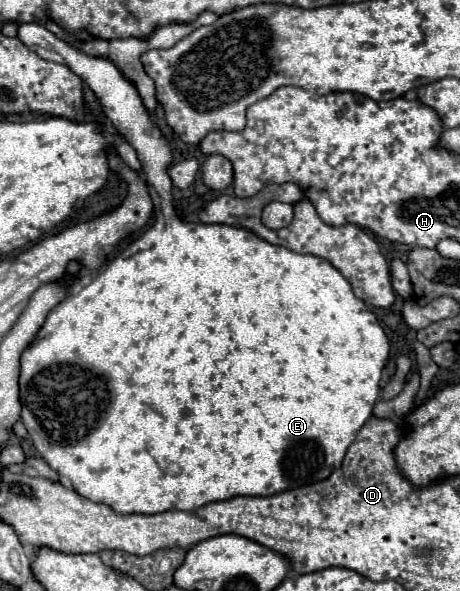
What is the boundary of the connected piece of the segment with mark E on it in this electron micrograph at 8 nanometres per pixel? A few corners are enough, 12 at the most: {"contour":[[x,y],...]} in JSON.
{"contour":[[155,224],[21,354],[77,494],[193,512],[329,478],[389,340],[325,258],[167,224]]}

